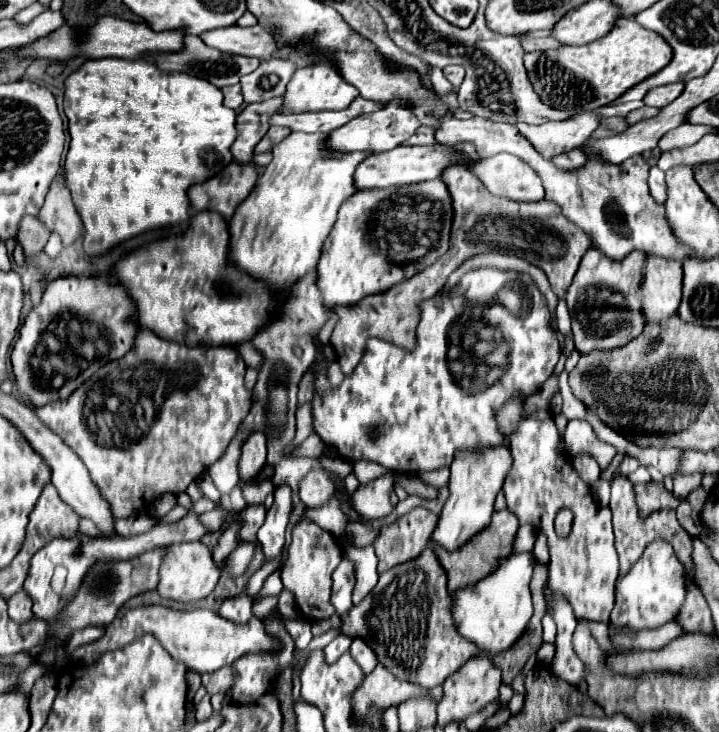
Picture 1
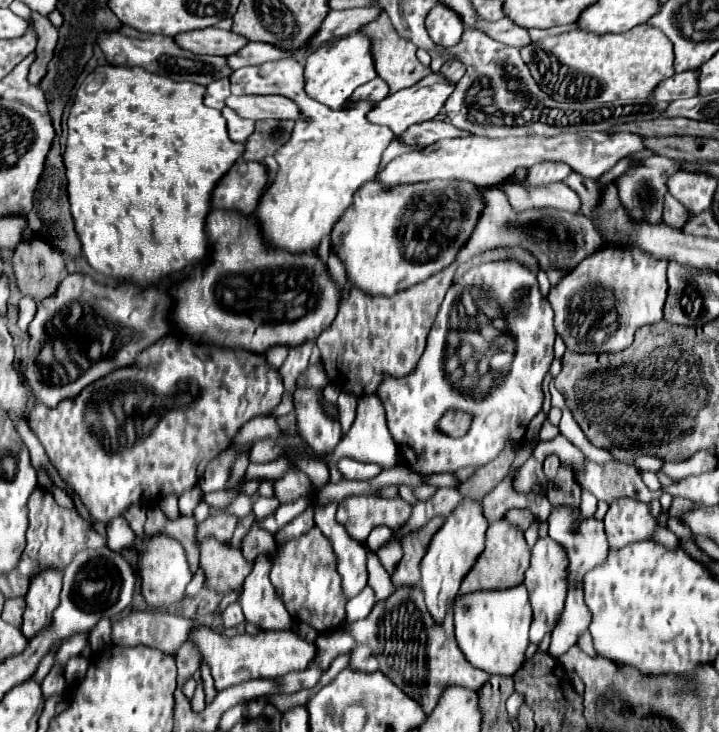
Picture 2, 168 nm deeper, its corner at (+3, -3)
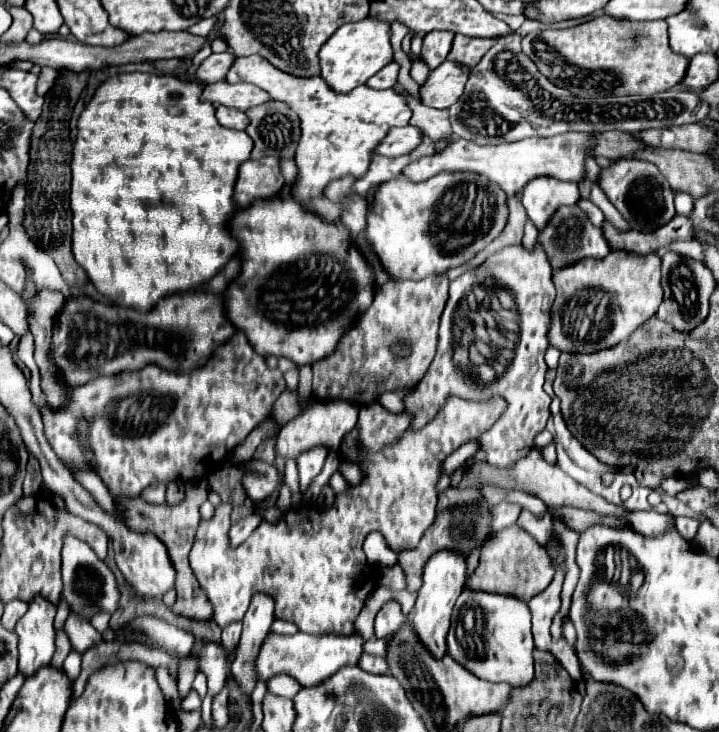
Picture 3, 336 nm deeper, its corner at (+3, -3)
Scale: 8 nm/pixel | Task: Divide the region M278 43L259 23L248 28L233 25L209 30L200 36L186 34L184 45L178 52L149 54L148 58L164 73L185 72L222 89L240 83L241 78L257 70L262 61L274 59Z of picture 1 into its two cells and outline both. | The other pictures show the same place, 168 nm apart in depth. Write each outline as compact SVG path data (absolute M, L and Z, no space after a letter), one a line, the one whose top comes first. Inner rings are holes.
M259 23L248 28L233 25L209 30L201 33L200 38L203 43L221 52L257 57L262 61L274 59L278 52L279 42L259 26Z
M188 34L184 35L184 45L178 52L149 54L148 58L151 62L157 64L157 67L164 73L185 72L190 76L208 80L210 84L217 86L219 89L240 83L243 76L257 70L262 62L257 57L238 56L238 54L221 52L203 43L200 36Z

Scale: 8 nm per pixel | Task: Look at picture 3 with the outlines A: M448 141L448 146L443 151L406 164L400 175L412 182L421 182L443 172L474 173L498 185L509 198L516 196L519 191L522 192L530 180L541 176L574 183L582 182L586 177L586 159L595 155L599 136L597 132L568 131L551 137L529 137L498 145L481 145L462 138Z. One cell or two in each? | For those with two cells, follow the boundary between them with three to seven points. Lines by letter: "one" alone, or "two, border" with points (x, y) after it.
A: one

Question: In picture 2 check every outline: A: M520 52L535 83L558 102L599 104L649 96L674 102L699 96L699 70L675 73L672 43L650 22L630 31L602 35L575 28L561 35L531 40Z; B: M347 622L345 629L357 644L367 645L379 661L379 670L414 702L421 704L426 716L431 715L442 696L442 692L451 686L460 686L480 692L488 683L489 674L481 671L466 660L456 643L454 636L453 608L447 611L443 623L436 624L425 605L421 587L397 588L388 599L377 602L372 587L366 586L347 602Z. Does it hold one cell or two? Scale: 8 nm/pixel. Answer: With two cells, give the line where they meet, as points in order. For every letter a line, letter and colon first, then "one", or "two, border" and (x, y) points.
A: two, border (675, 74), (665, 78), (652, 91), (653, 95)
B: two, border (377, 602), (363, 618), (347, 622)

